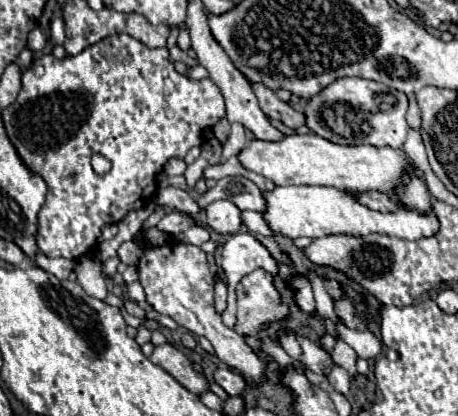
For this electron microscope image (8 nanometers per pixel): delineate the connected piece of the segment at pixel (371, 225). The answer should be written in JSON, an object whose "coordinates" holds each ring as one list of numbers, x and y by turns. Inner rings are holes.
{"coordinates":[[407,165,411,175,407,185,401,185,391,193,391,199,399,207,393,213,379,213,367,209,359,203,361,193,349,193,335,187,313,187,313,185,291,185,275,187,269,193,263,193,267,199,267,213,263,215,269,227,283,237,325,237,325,235,351,235,365,237,369,233,385,233,389,237,399,237,407,241,417,241,421,237,431,237,439,231,439,219,433,213,433,195,427,189,427,183,421,177,413,175,415,165]]}

